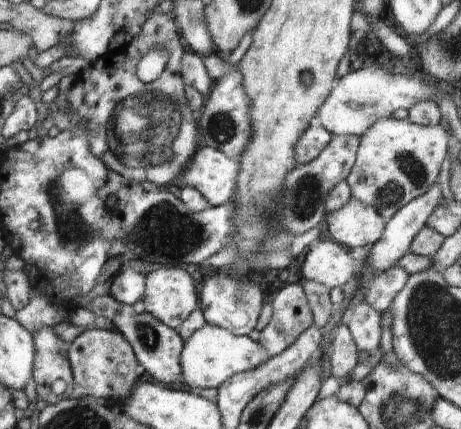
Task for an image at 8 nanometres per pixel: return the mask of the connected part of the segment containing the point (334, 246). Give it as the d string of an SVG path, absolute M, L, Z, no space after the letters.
M318 240L310 245L302 265L302 273L302 280L321 283L328 289L343 287L355 273L351 250L334 240Z

